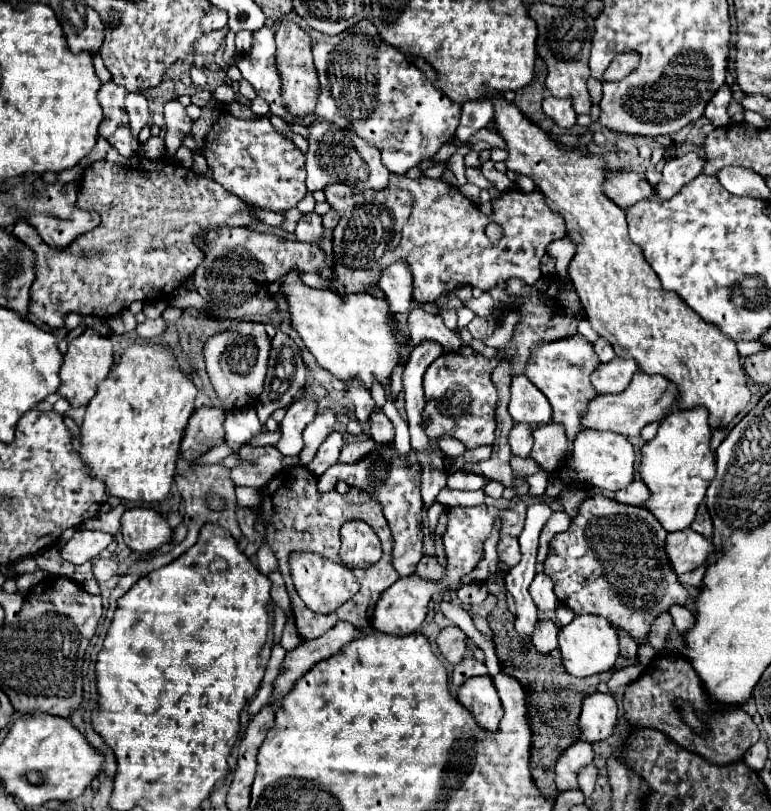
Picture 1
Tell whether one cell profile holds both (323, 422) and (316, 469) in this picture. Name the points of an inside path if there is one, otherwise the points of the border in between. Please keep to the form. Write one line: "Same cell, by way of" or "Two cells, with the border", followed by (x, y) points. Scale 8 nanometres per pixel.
Two cells, with the border (306, 466), (312, 461), (312, 458), (317, 454), (317, 449), (319, 449), (321, 443), (323, 443), (323, 441), (332, 433)

